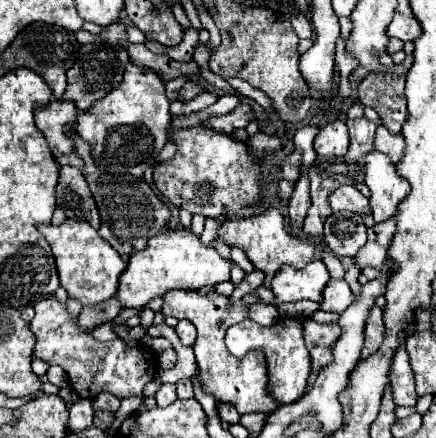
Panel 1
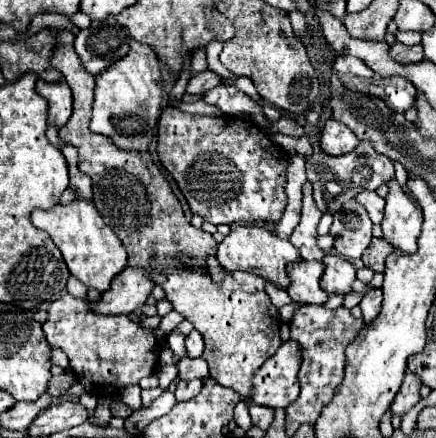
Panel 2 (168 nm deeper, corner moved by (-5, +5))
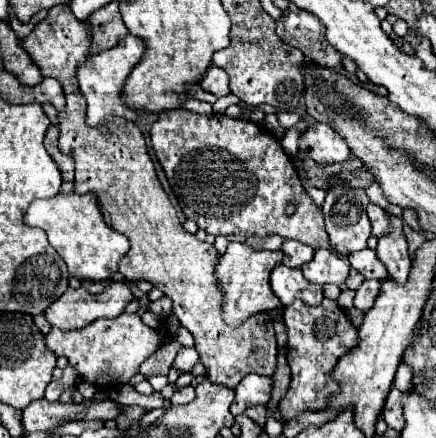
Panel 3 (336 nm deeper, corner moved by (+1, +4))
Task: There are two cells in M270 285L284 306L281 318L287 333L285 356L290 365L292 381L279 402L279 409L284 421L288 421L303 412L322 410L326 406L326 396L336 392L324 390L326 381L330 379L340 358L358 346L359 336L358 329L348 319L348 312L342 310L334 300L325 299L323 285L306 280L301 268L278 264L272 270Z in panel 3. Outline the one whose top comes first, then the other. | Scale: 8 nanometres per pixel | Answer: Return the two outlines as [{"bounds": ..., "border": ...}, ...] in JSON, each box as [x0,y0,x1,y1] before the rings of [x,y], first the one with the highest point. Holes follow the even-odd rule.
[{"bounds":[270,264,325,307],"border":[[[278,264],[272,270],[270,285],[283,306],[301,300],[307,306],[314,307],[325,299],[323,285],[306,280],[301,268],[288,268],[285,264]]]},{"bounds":[279,299,359,421],"border":[[[323,299],[318,306],[307,306],[301,300],[294,300],[284,306],[283,319],[287,333],[287,362],[290,365],[291,379],[288,391],[279,402],[284,421],[297,418],[306,411],[322,410],[326,406],[326,396],[336,390],[324,390],[326,381],[338,361],[359,344],[358,329],[348,319],[347,311],[342,310],[332,299]]]}]

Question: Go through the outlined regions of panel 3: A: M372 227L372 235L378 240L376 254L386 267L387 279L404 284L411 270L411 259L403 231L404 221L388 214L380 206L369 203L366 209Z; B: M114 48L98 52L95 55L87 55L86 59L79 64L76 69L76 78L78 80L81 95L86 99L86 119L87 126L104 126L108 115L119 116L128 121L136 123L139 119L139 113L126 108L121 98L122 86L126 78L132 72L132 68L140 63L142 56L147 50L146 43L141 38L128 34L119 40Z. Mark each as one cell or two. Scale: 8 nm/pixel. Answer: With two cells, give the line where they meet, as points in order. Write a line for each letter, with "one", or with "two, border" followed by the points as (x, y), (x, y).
A: two, border (388, 214), (390, 232), (378, 238)
B: one

